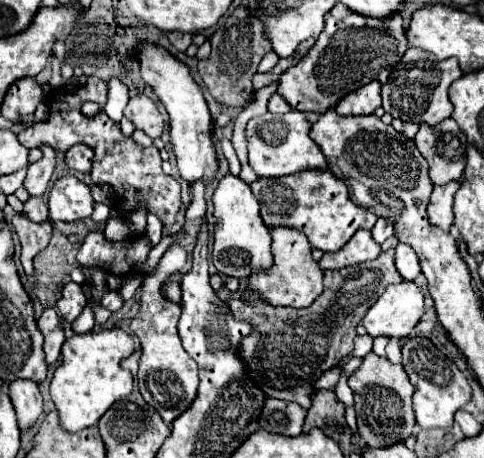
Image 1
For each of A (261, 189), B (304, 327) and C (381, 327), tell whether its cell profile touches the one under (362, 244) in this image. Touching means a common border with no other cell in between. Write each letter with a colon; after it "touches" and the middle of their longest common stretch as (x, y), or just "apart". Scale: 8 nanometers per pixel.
A: touches (349, 240)
B: touches (354, 264)
C: apart

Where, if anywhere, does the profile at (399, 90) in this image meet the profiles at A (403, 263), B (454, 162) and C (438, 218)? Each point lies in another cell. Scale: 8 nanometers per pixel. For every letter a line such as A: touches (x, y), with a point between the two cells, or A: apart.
A: apart
B: touches (437, 124)
C: apart

